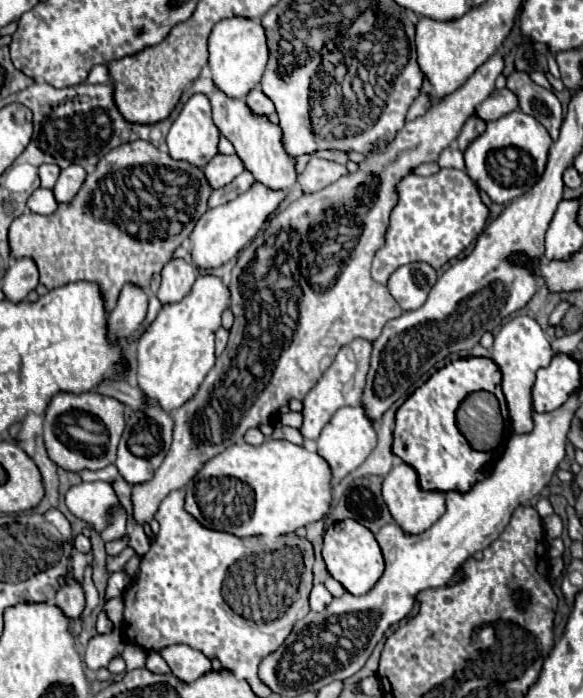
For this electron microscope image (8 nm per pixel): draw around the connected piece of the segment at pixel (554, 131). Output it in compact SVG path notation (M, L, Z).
M513 72L507 78L507 88L517 96L519 100L519 110L533 116L539 120L549 136L553 140L559 138L559 128L563 122L563 112L561 112L561 102L557 96L541 86L537 86L529 74L525 72Z

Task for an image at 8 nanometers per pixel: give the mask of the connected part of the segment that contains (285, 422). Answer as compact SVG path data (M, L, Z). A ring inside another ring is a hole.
M290 411L288 413L281 413L273 423L274 428L281 426L291 426L299 429L302 426L303 417L301 413Z

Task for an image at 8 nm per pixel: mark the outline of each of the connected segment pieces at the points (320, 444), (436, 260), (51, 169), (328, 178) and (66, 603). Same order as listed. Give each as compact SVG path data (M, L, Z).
M361 406L339 408L321 430L321 436L317 438L317 454L325 458L327 464L331 466L331 486L339 484L349 472L361 466L363 460L373 450L373 446L375 446L375 428L373 424L369 424L369 418L365 416L363 408Z
M441 168L433 176L407 174L397 184L397 204L389 216L385 244L375 252L371 276L379 284L387 284L389 276L405 264L425 262L441 270L449 260L465 252L483 232L489 210L481 202L475 182L461 170Z
M41 164L39 166L39 178L41 178L41 186L43 188L53 188L59 176L59 166L55 164Z
M311 156L305 172L299 174L297 182L301 184L301 190L305 194L311 194L311 192L317 192L317 190L325 188L327 184L335 182L337 178L341 178L345 174L347 174L347 168L343 164Z
M73 578L67 580L67 584L57 592L55 596L55 606L61 608L61 612L73 622L77 618L81 618L83 610L85 610L85 596L83 596L83 588L81 584L77 584Z

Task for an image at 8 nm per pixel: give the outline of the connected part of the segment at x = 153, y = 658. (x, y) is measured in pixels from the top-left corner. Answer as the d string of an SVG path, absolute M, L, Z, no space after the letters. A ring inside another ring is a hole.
M149 654L145 668L151 670L151 672L157 672L157 674L169 674L171 672L171 668L167 666L167 662L159 654Z

